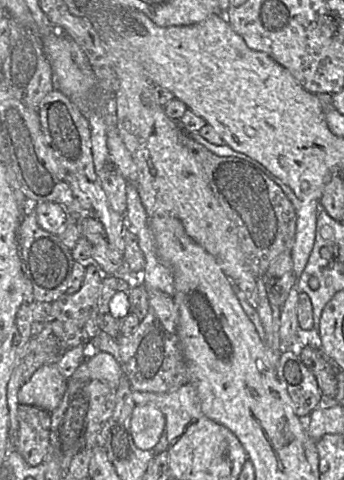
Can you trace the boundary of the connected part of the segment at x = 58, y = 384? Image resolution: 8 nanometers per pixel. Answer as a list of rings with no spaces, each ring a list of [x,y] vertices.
[[[57,364],[43,365],[20,387],[19,404],[35,406],[51,413],[59,406],[66,385],[67,379],[62,376]]]

